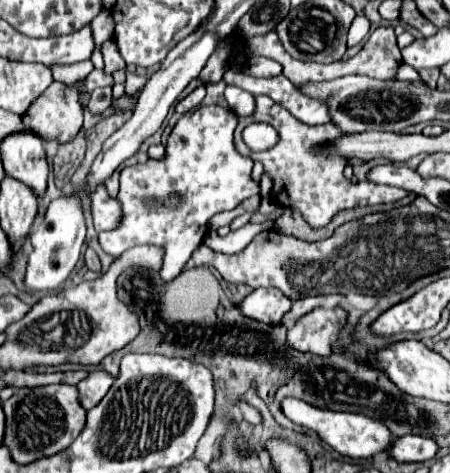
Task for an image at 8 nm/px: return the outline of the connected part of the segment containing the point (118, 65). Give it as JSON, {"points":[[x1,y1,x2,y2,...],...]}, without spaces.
{"points":[[106,40,100,50,102,50,102,56,104,56,104,72,106,74,114,74,116,70,126,68,126,62,120,58,120,52,116,50,114,40]]}

